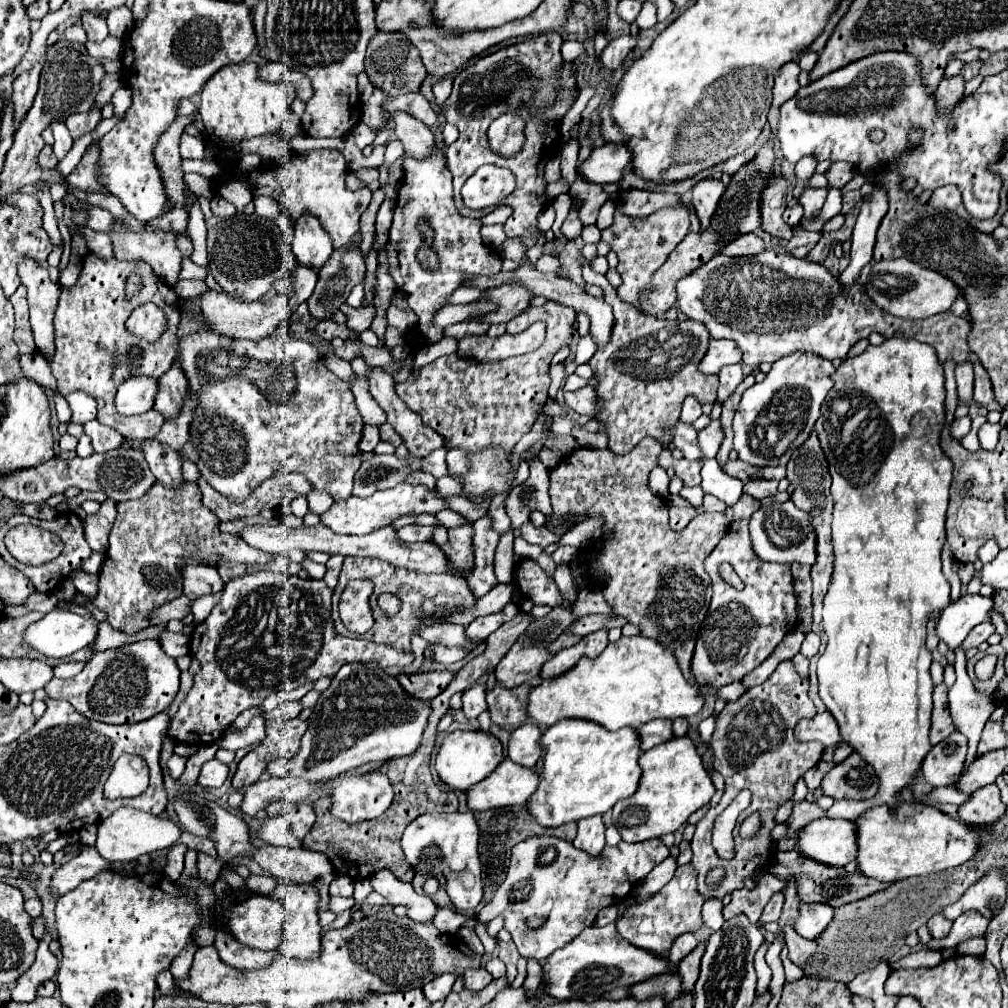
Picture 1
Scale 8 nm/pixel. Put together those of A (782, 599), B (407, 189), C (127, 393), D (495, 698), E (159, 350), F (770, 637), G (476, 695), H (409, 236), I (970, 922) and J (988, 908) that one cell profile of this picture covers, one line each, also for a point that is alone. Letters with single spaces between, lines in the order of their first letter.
A F
B H
C
D
E
G
I
J

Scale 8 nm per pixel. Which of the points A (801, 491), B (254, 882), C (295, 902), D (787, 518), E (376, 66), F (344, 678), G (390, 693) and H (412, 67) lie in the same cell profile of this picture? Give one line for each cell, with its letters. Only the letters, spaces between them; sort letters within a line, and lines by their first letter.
A
B
C
D
E H
F G

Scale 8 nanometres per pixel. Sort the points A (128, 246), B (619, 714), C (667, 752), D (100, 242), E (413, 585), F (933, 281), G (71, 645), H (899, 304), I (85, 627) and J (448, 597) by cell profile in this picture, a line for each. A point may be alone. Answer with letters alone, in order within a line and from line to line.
A
B
C
D
E J
F H
G I

